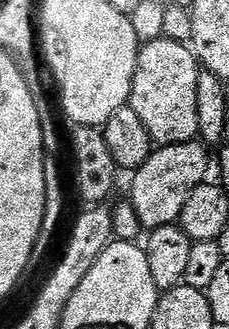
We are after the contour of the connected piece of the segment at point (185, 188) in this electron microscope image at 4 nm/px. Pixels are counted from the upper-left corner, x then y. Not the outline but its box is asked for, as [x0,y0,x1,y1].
[132,139,210,230]

